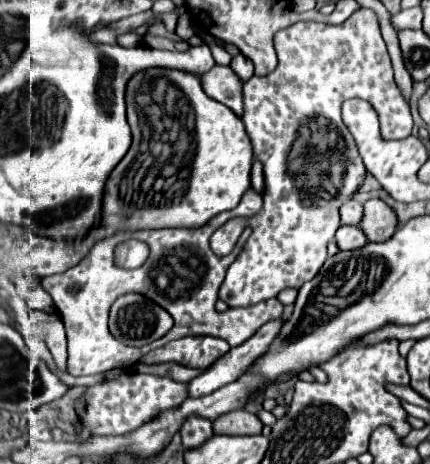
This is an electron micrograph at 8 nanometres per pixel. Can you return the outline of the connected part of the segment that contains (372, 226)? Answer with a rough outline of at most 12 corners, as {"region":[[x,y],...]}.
{"region":[[380,199],[364,203],[360,227],[370,243],[394,235],[398,221]]}

